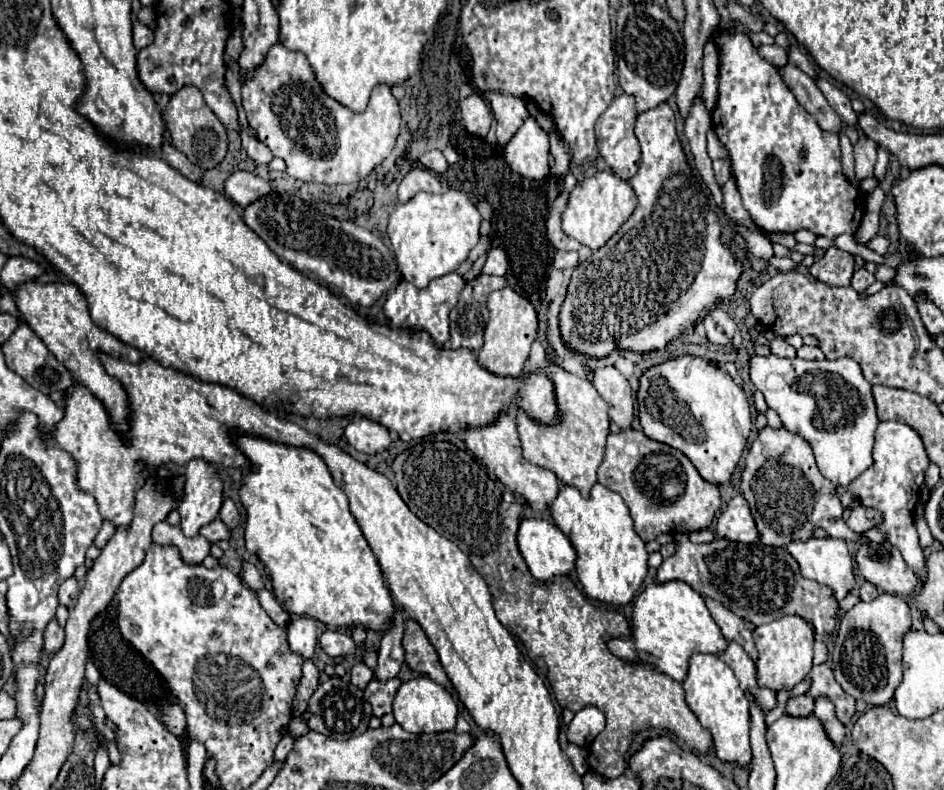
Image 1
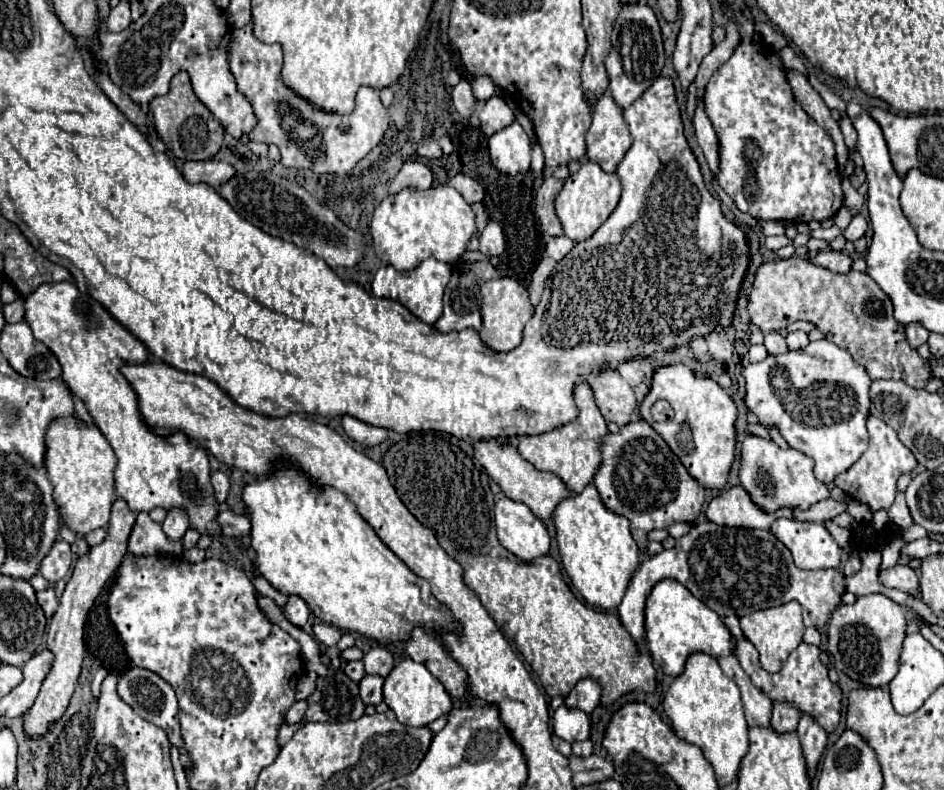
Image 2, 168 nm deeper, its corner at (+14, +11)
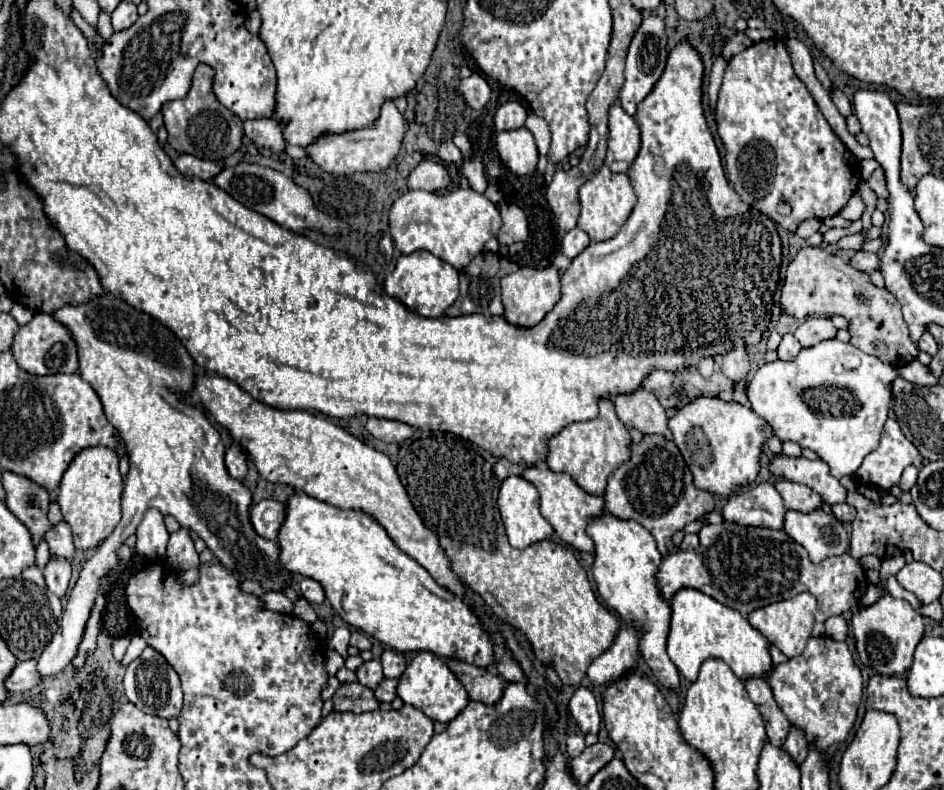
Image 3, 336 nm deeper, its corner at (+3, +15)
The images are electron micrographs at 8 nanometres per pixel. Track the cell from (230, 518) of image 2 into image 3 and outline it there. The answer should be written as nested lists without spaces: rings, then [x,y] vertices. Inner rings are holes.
[[[264,499],[250,509],[250,521],[258,535],[264,539],[276,539],[282,523],[286,519],[286,505],[274,499]]]

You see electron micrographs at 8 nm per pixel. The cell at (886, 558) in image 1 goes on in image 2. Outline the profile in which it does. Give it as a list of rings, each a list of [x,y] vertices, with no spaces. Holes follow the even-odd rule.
[[[895,565],[891,569],[881,569],[879,571],[879,581],[885,587],[895,587],[905,593],[915,593],[919,587],[919,577],[911,567],[905,565]]]

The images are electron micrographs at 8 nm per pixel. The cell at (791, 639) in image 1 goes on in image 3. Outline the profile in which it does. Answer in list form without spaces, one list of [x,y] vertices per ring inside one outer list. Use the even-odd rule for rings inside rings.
[[[804,591],[792,599],[778,601],[766,607],[760,607],[748,615],[748,621],[754,629],[758,629],[772,645],[776,645],[786,657],[796,657],[804,651],[808,637],[812,635],[814,627],[814,611],[816,611],[816,599],[812,593]]]

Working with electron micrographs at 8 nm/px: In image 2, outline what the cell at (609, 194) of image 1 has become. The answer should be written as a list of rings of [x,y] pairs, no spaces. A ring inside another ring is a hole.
[[[593,161],[583,163],[577,173],[567,177],[563,189],[555,199],[555,211],[565,229],[565,235],[575,243],[589,239],[601,227],[601,223],[613,213],[613,209],[619,203],[619,197],[621,197],[621,183],[615,173],[605,173]]]

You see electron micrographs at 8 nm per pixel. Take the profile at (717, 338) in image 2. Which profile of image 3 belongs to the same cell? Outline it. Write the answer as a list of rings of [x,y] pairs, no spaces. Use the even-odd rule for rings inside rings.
[[[732,349],[724,355],[722,373],[728,379],[732,379],[734,383],[744,383],[748,371],[750,371],[750,361],[748,361],[746,349]]]

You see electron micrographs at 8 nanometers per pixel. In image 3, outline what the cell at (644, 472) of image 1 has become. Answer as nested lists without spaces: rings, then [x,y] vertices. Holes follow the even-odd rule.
[[[644,435],[640,443],[630,445],[632,457],[622,463],[614,475],[608,477],[604,493],[606,509],[622,521],[640,521],[656,539],[658,551],[668,557],[674,551],[672,535],[714,509],[714,497],[708,491],[694,487],[692,473],[686,467],[674,441],[666,441],[662,435]]]

